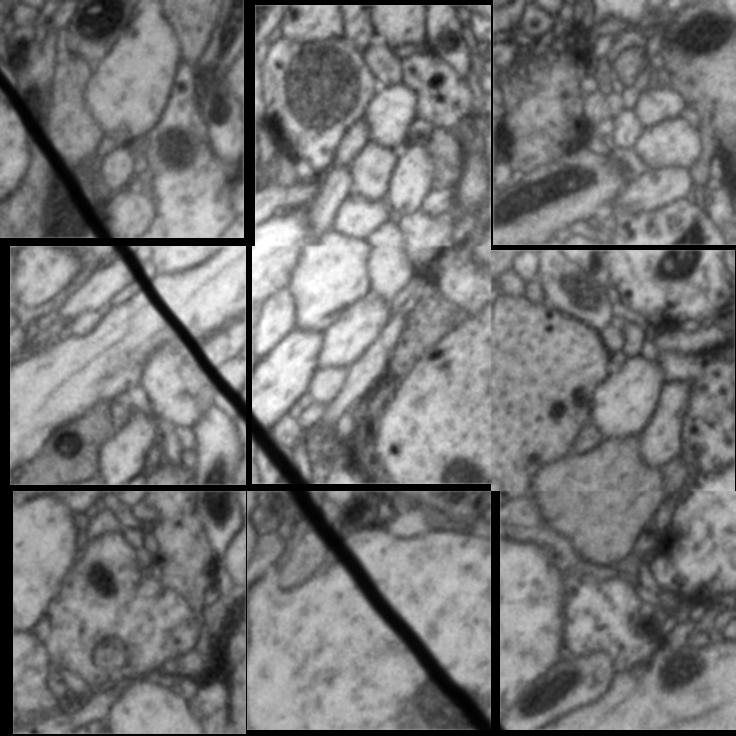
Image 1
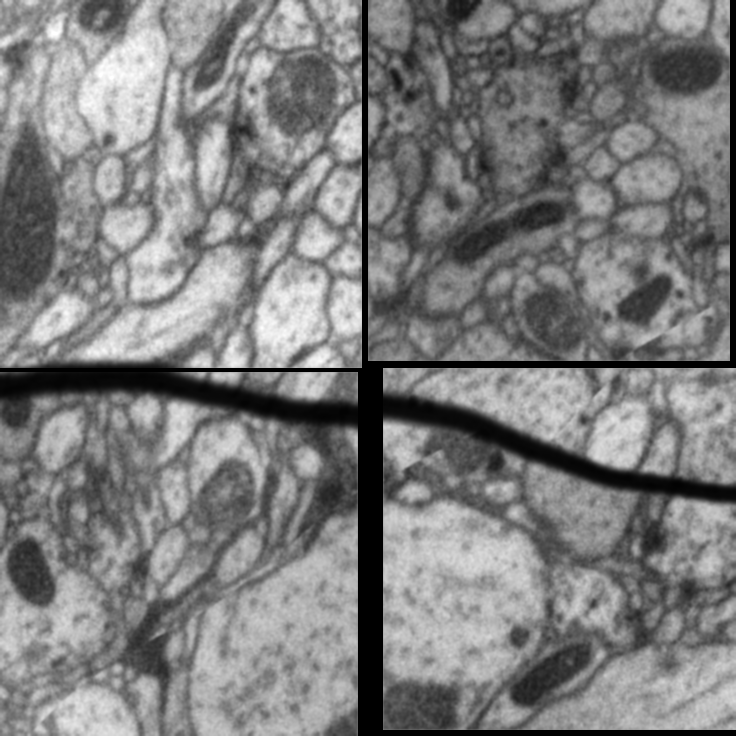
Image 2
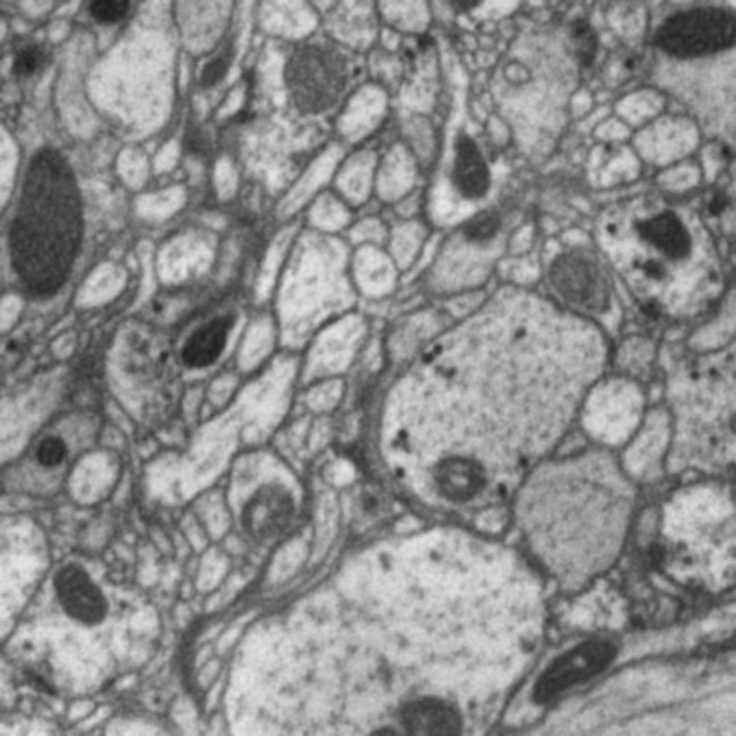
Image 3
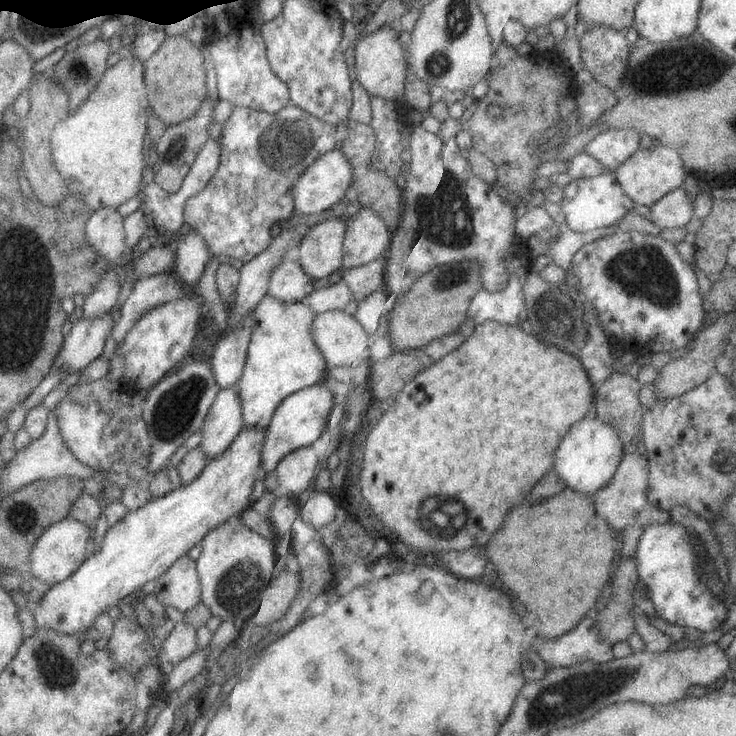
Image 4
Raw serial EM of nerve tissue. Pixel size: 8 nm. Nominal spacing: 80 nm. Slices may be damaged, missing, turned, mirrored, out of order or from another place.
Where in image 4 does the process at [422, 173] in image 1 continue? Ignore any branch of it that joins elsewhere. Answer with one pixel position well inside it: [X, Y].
[367, 238]

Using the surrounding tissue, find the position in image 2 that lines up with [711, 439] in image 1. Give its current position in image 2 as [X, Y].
[710, 474]

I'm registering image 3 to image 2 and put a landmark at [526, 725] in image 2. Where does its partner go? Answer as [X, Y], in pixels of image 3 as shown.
[545, 729]

